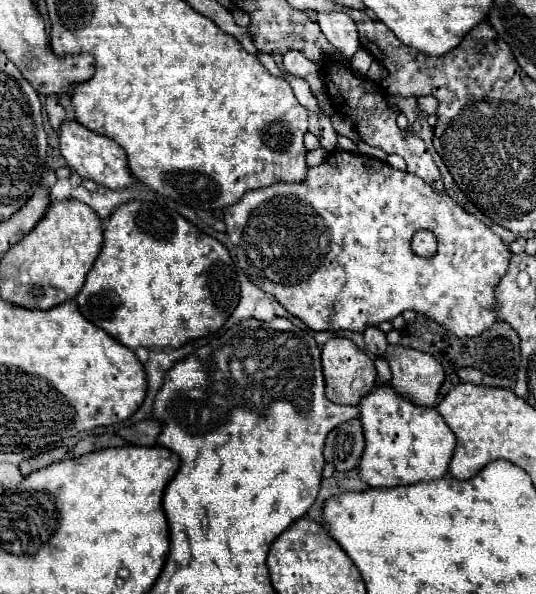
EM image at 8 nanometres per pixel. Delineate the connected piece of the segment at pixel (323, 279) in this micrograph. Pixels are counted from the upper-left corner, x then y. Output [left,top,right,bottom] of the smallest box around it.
[224,148,512,338]

